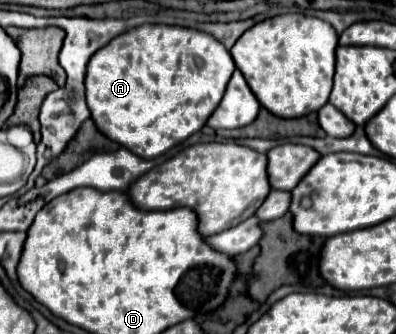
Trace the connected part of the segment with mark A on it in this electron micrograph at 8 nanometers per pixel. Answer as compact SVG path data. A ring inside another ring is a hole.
M144 24L120 34L90 58L86 102L102 134L140 158L152 160L206 124L220 104L234 68L230 52L210 34Z

